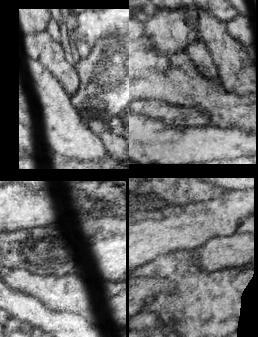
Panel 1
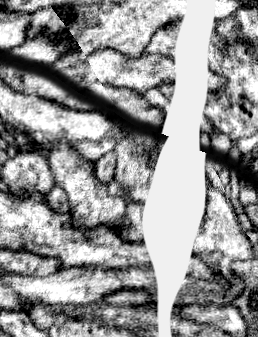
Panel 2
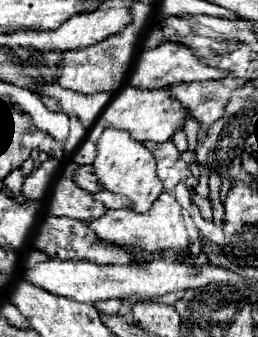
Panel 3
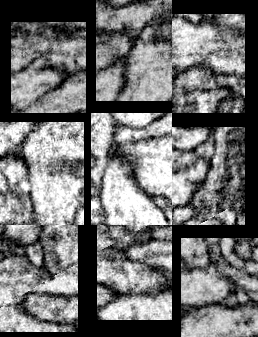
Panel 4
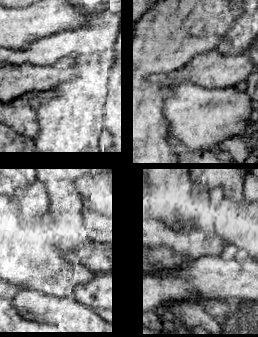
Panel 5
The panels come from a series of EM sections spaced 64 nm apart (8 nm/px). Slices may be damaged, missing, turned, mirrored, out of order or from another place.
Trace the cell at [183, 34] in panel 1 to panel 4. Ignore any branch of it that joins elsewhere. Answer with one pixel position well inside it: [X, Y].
[22, 229]

